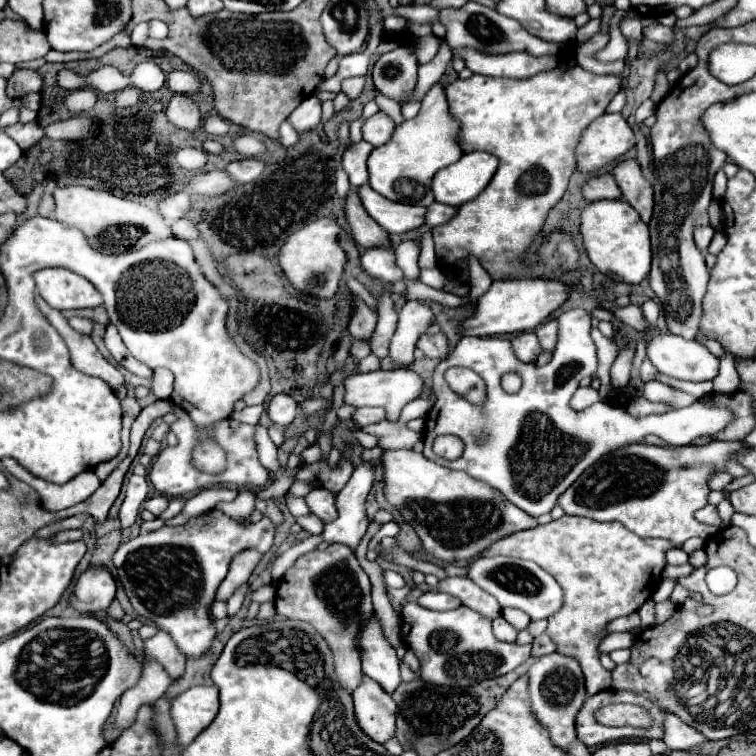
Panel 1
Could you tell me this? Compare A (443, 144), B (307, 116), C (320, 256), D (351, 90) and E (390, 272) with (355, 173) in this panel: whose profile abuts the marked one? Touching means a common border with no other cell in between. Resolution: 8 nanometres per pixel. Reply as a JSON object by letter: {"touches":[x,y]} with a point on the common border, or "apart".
{"A":{"touches":[367,165]},"B":"apart","C":"apart","D":"apart","E":"apart"}

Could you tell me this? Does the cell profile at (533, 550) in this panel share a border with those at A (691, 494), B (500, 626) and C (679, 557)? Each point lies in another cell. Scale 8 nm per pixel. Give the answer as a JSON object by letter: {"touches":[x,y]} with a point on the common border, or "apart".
{"A":{"touches":[647,537]},"B":"apart","C":{"touches":[666,552]}}

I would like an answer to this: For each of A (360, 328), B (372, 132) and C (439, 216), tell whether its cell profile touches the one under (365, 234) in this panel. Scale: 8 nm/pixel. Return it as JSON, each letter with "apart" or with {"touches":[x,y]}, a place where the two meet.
{"A":"apart","B":"apart","C":"apart"}

